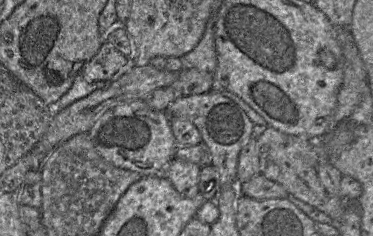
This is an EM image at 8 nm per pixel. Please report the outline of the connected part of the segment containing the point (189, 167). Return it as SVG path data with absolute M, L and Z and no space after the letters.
M174 158L165 168L163 175L185 198L194 198L199 193L200 167L191 162Z

